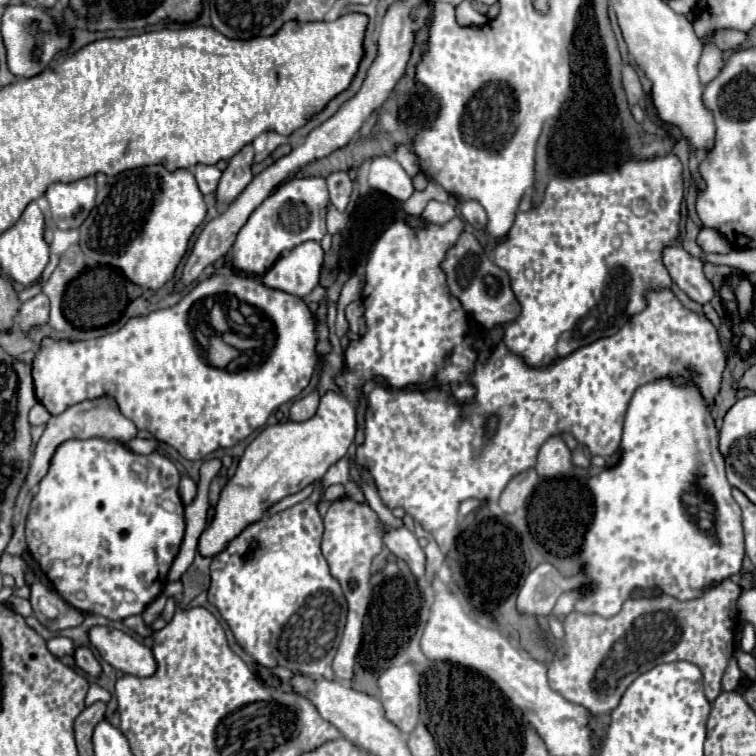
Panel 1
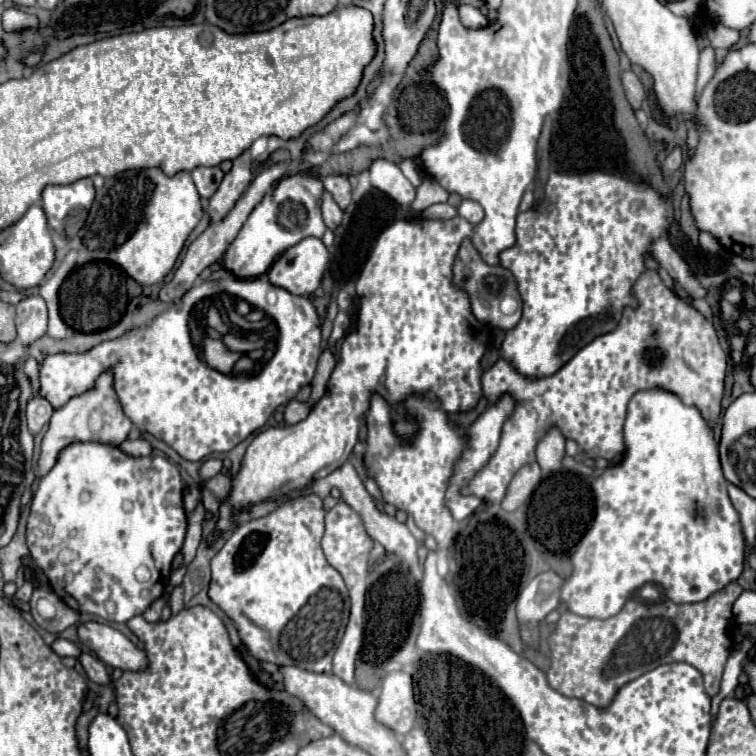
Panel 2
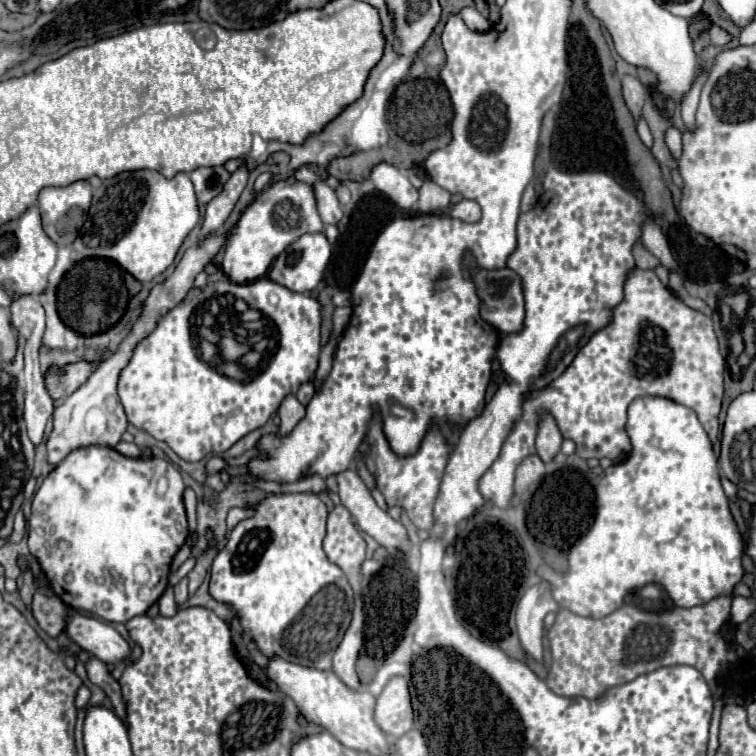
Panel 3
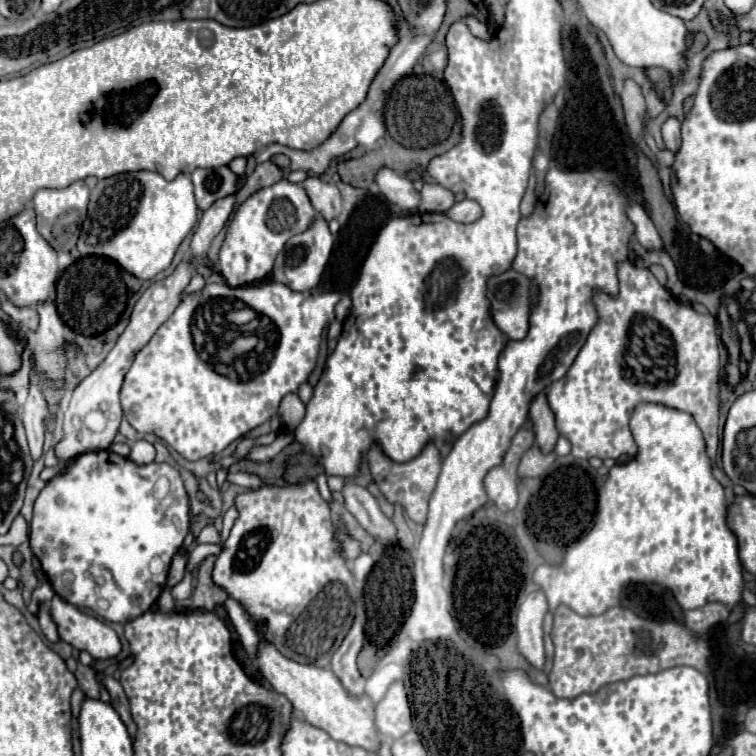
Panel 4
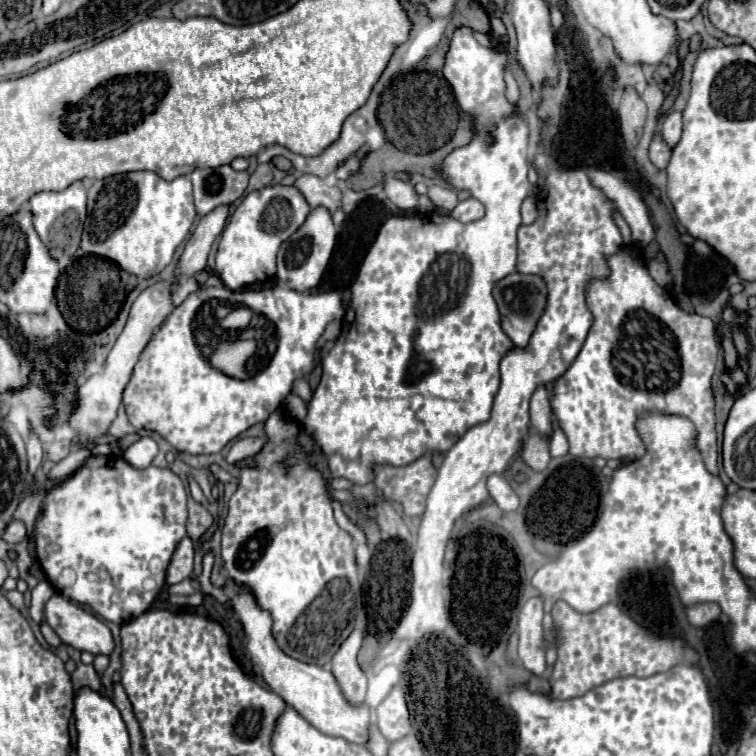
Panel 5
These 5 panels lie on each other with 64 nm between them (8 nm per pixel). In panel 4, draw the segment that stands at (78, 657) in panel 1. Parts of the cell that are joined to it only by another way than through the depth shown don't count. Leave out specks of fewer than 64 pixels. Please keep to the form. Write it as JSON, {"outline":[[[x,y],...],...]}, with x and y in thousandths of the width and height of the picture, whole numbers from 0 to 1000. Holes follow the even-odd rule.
{"outline":[[[138,894],[138,905],[140,905],[143,915],[146,915],[146,931],[153,937],[153,942],[159,944],[161,955],[164,955],[167,963],[169,963],[172,976],[177,979],[177,974],[180,974],[180,958],[177,958],[177,952],[175,952],[172,934],[169,934],[169,923],[167,923],[167,918],[164,918],[159,902],[151,899],[148,894]]]}

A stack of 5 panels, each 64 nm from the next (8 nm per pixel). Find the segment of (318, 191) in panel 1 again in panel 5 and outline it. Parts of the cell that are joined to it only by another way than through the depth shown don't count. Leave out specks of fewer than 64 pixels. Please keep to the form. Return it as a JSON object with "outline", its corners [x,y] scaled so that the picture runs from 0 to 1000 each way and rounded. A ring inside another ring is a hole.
{"outline":[[[349,246],[331,254],[304,286],[286,333],[286,362],[304,384],[352,373],[365,365],[365,333],[392,307],[410,280],[407,267],[389,246]]]}

